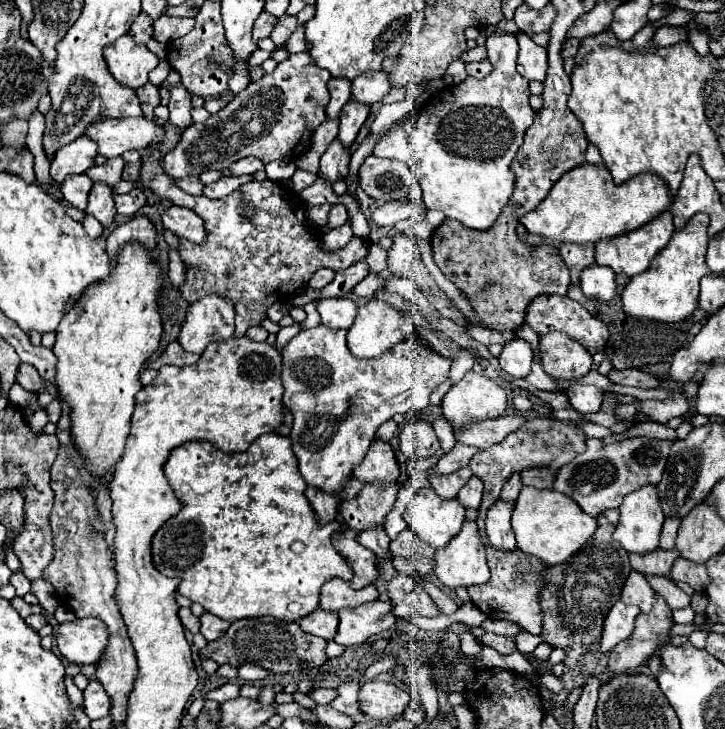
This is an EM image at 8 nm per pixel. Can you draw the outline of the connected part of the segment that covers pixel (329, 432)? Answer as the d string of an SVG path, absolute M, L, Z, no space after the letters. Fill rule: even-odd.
M322 324L296 334L282 350L282 364L284 364L280 374L280 382L284 386L282 404L294 416L290 440L292 450L300 462L300 474L310 486L330 492L344 490L346 478L352 476L354 466L362 462L368 446L374 440L378 426L398 412L406 414L412 410L426 408L430 392L450 376L452 366L448 358L436 354L420 338L398 342L394 348L376 358L376 362L360 360L346 346L346 330L332 330Z

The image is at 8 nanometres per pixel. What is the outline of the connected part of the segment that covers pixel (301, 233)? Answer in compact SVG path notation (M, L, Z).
M154 150L150 158L142 164L140 178L146 188L150 188L160 198L172 204L186 206L206 218L206 242L192 244L180 240L178 254L186 268L186 280L180 286L184 300L198 302L208 294L218 294L234 302L236 312L236 338L242 338L248 328L260 326L266 316L268 306L284 296L292 296L306 288L312 274L320 268L330 268L334 272L344 270L366 258L368 242L366 238L354 236L344 248L336 252L322 250L320 238L310 234L304 226L306 210L296 194L280 192L280 186L272 180L242 184L238 190L220 200L210 200L206 196L190 196L182 192L162 170L160 154Z

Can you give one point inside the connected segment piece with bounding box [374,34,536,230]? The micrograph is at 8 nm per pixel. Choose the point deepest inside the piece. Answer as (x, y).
(460, 147)

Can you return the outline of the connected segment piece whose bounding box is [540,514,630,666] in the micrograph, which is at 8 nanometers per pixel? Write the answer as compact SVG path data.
M604 514L598 516L598 530L594 536L566 562L552 566L546 570L544 582L546 588L542 594L542 612L544 612L544 630L542 638L554 648L564 648L568 652L564 664L578 666L580 654L602 636L602 624L610 610L620 600L622 586L630 574L628 552L614 542L612 532L616 530L614 524L606 520Z

